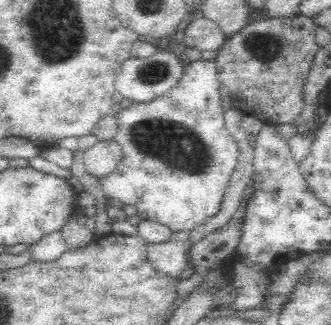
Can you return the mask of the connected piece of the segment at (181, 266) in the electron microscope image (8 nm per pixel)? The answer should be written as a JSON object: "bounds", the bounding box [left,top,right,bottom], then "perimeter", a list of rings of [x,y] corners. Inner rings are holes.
{"bounds":[146,241,189,283],"perimeter":[[[169,241],[169,243],[148,243],[146,248],[146,257],[149,265],[153,266],[159,274],[167,276],[171,282],[178,283],[176,277],[179,277],[183,270],[188,266],[189,257],[186,256],[185,248],[182,243]]]}

